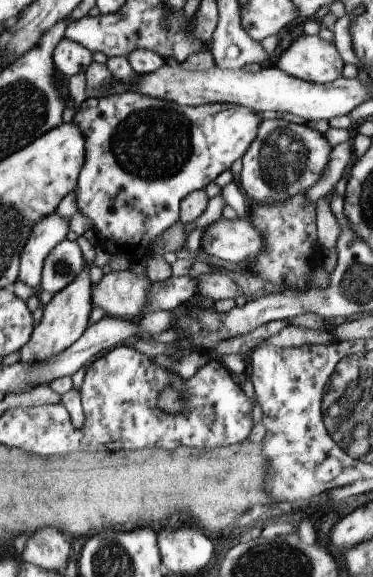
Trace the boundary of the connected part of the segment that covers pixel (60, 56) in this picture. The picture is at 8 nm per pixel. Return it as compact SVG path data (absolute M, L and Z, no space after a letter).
M63 37L54 47L52 62L54 69L61 75L71 77L87 70L87 66L92 62L92 53L82 45Z

